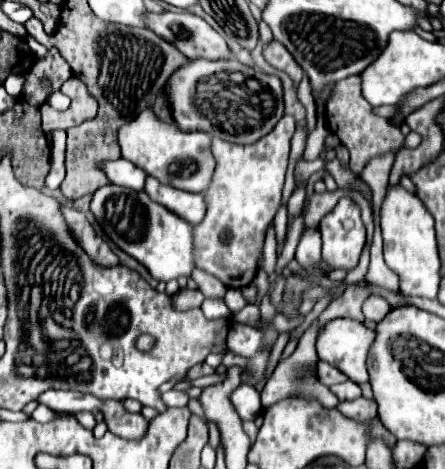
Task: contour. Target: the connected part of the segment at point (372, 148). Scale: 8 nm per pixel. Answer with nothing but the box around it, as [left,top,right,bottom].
[326,77,404,175]

